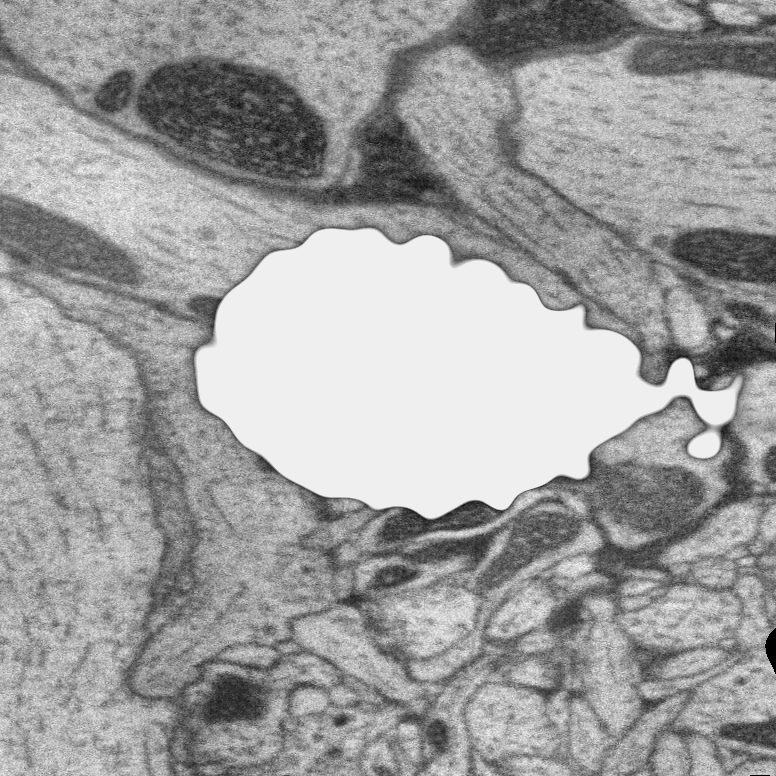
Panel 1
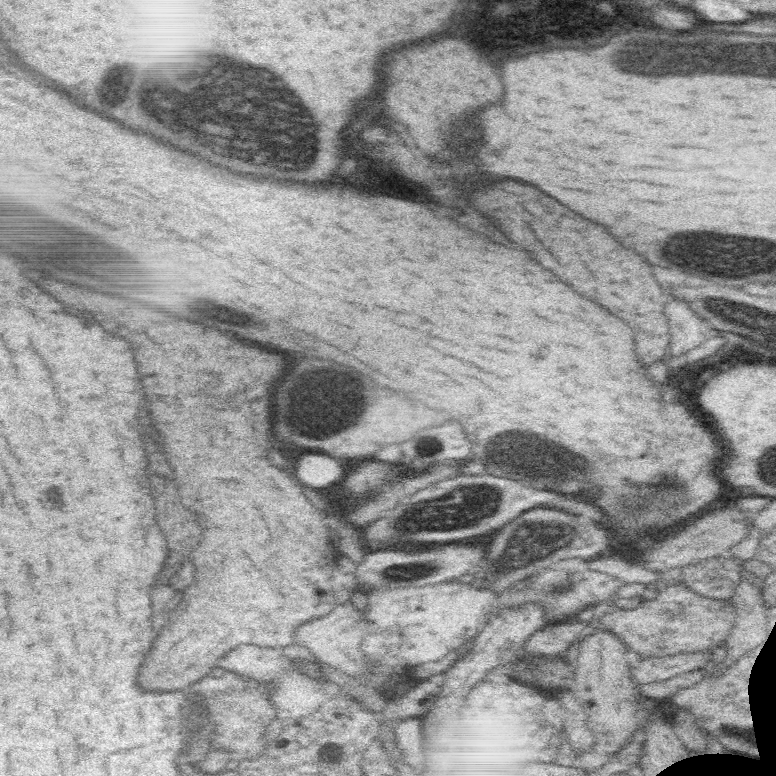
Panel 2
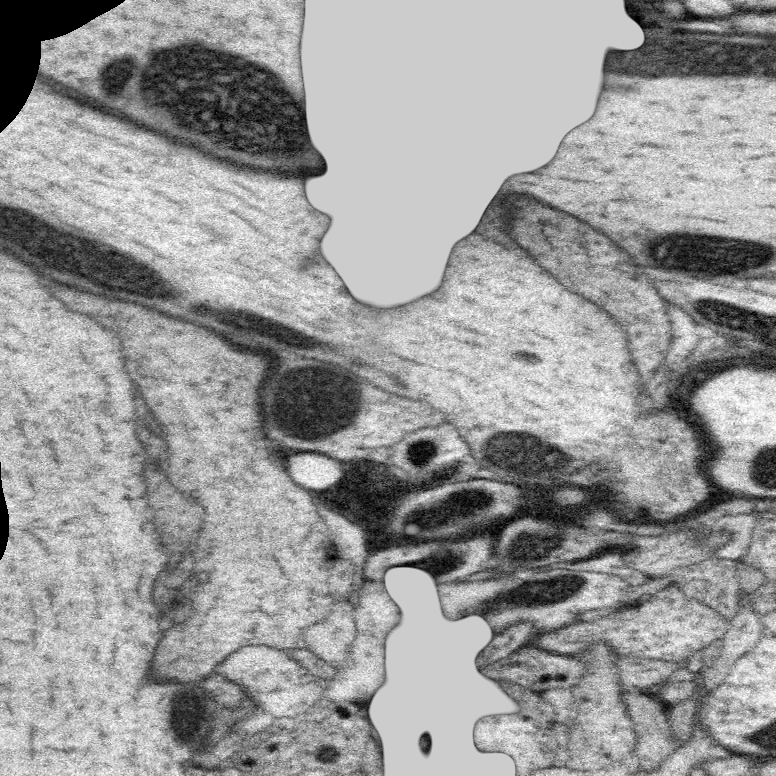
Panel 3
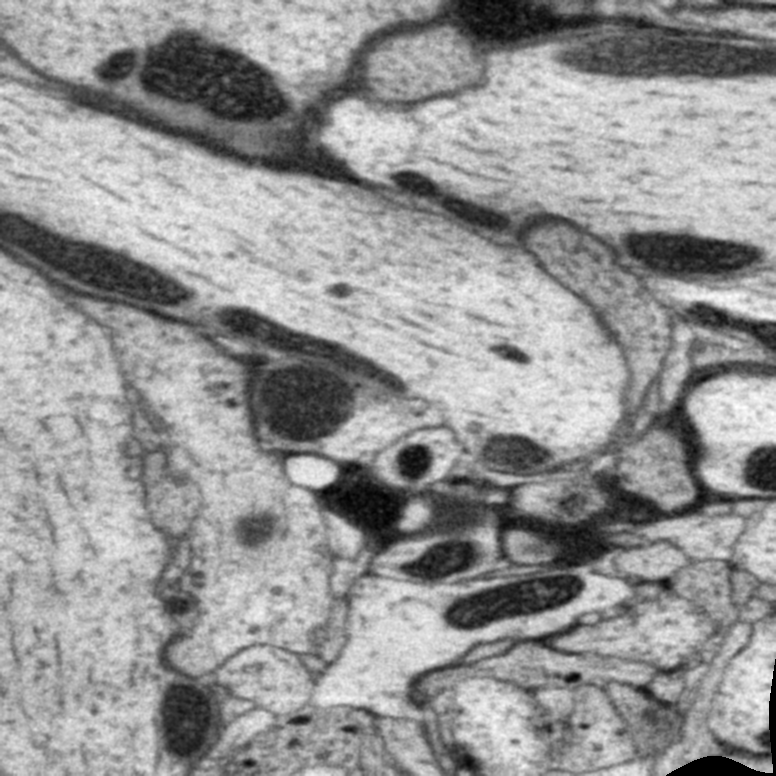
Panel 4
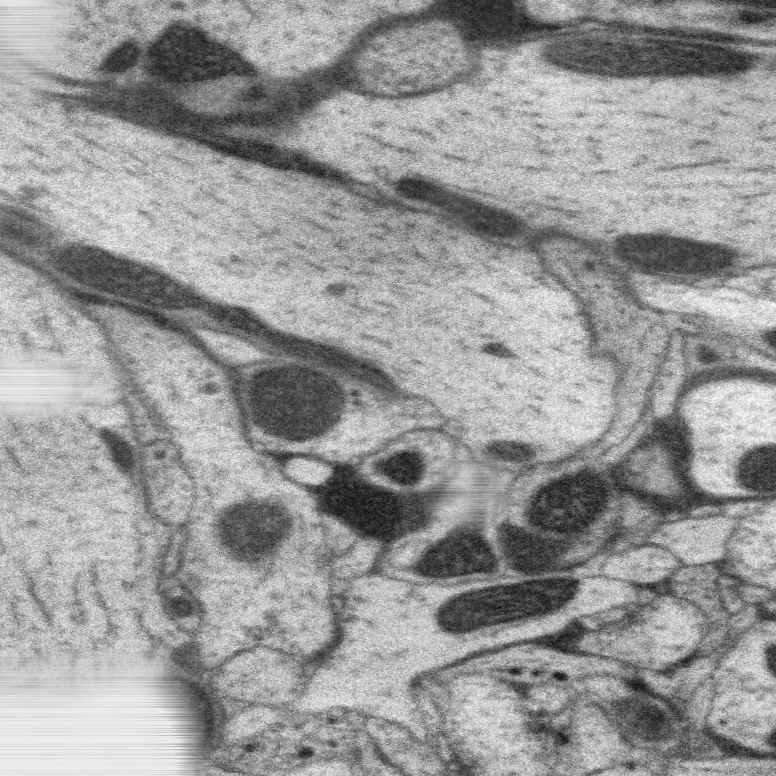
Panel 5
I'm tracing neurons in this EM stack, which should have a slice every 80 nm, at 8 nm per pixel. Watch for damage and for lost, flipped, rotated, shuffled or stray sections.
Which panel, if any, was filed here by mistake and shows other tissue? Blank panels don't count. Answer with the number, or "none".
none

